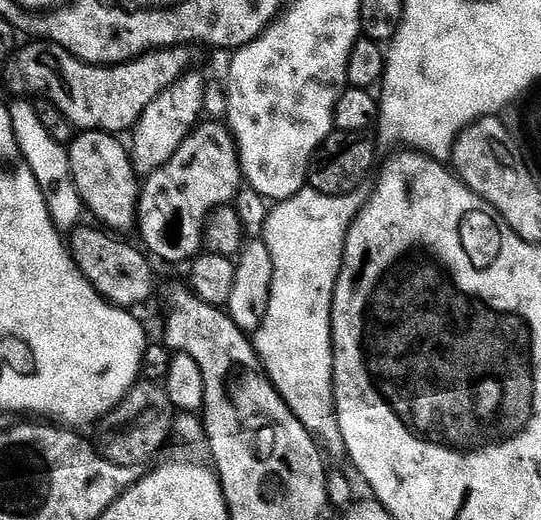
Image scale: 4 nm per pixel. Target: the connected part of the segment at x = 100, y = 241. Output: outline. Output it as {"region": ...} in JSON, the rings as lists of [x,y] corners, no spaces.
{"region":[[[80,224],[69,234],[71,257],[75,259],[79,273],[85,276],[85,280],[89,280],[89,284],[93,284],[93,288],[102,298],[106,298],[114,306],[136,308],[135,306],[141,305],[142,302],[149,301],[155,294],[155,274],[151,271],[152,259],[142,249],[139,251],[137,247],[122,242],[119,239],[122,237],[98,225],[87,225]]]}

